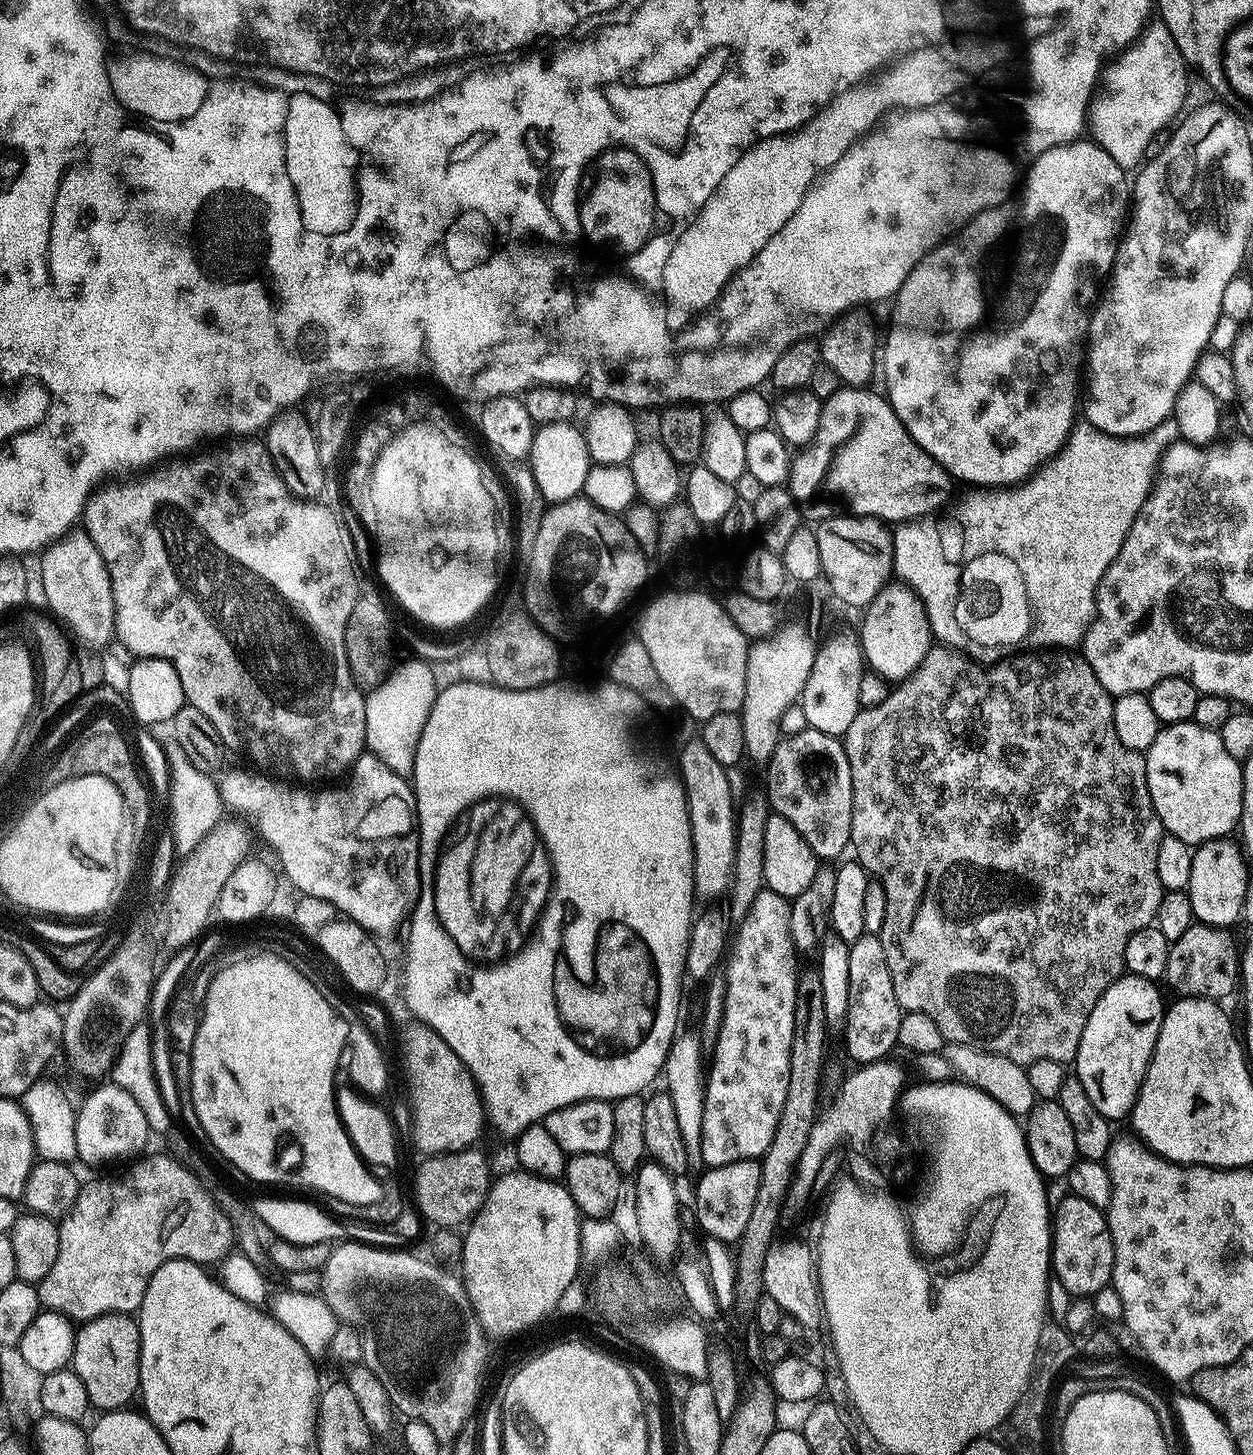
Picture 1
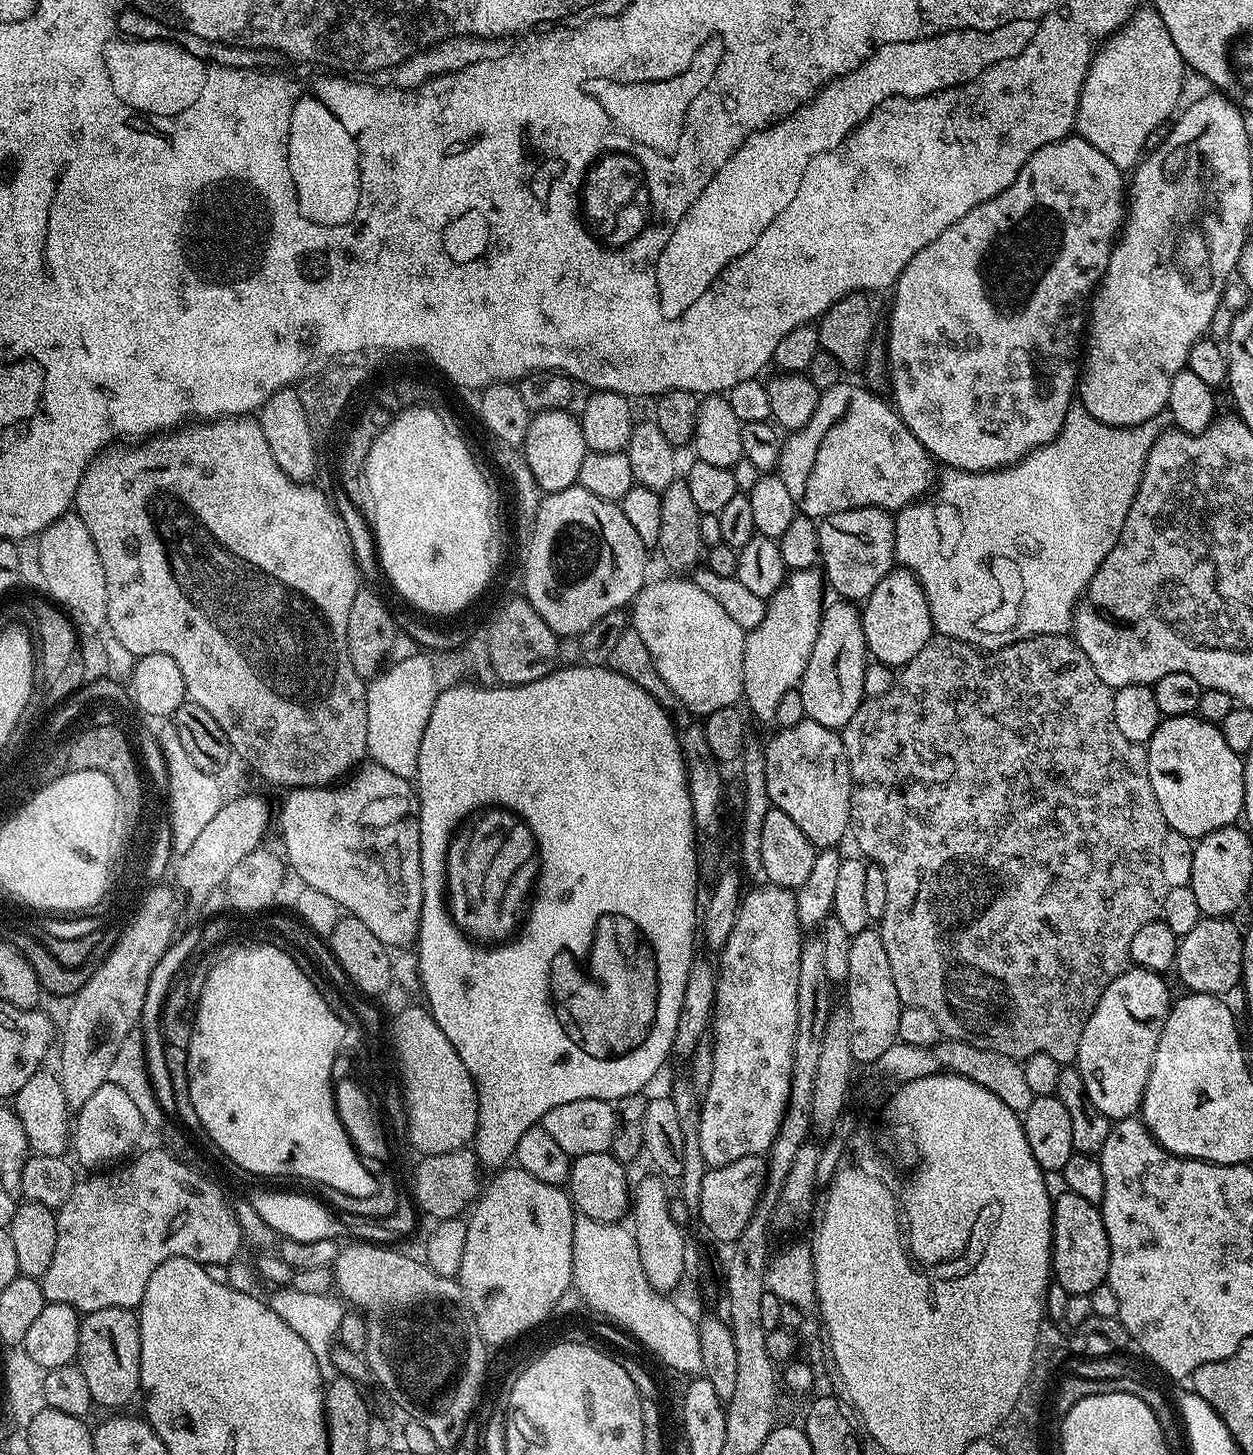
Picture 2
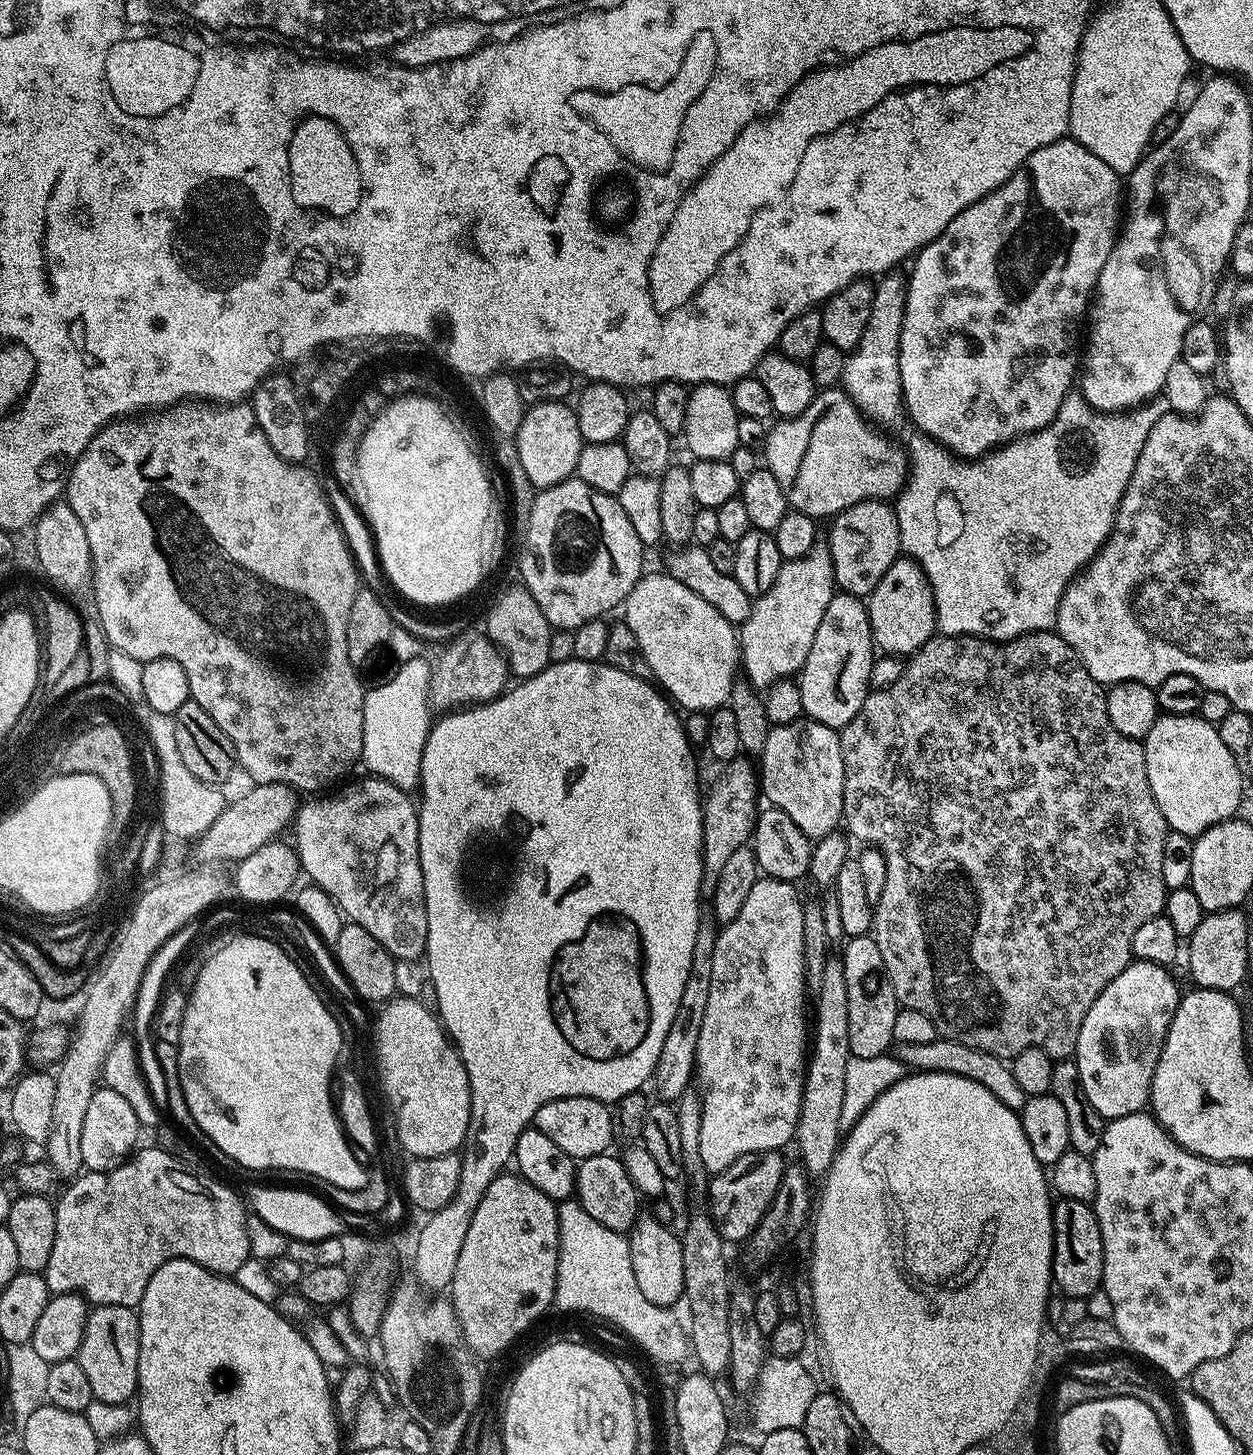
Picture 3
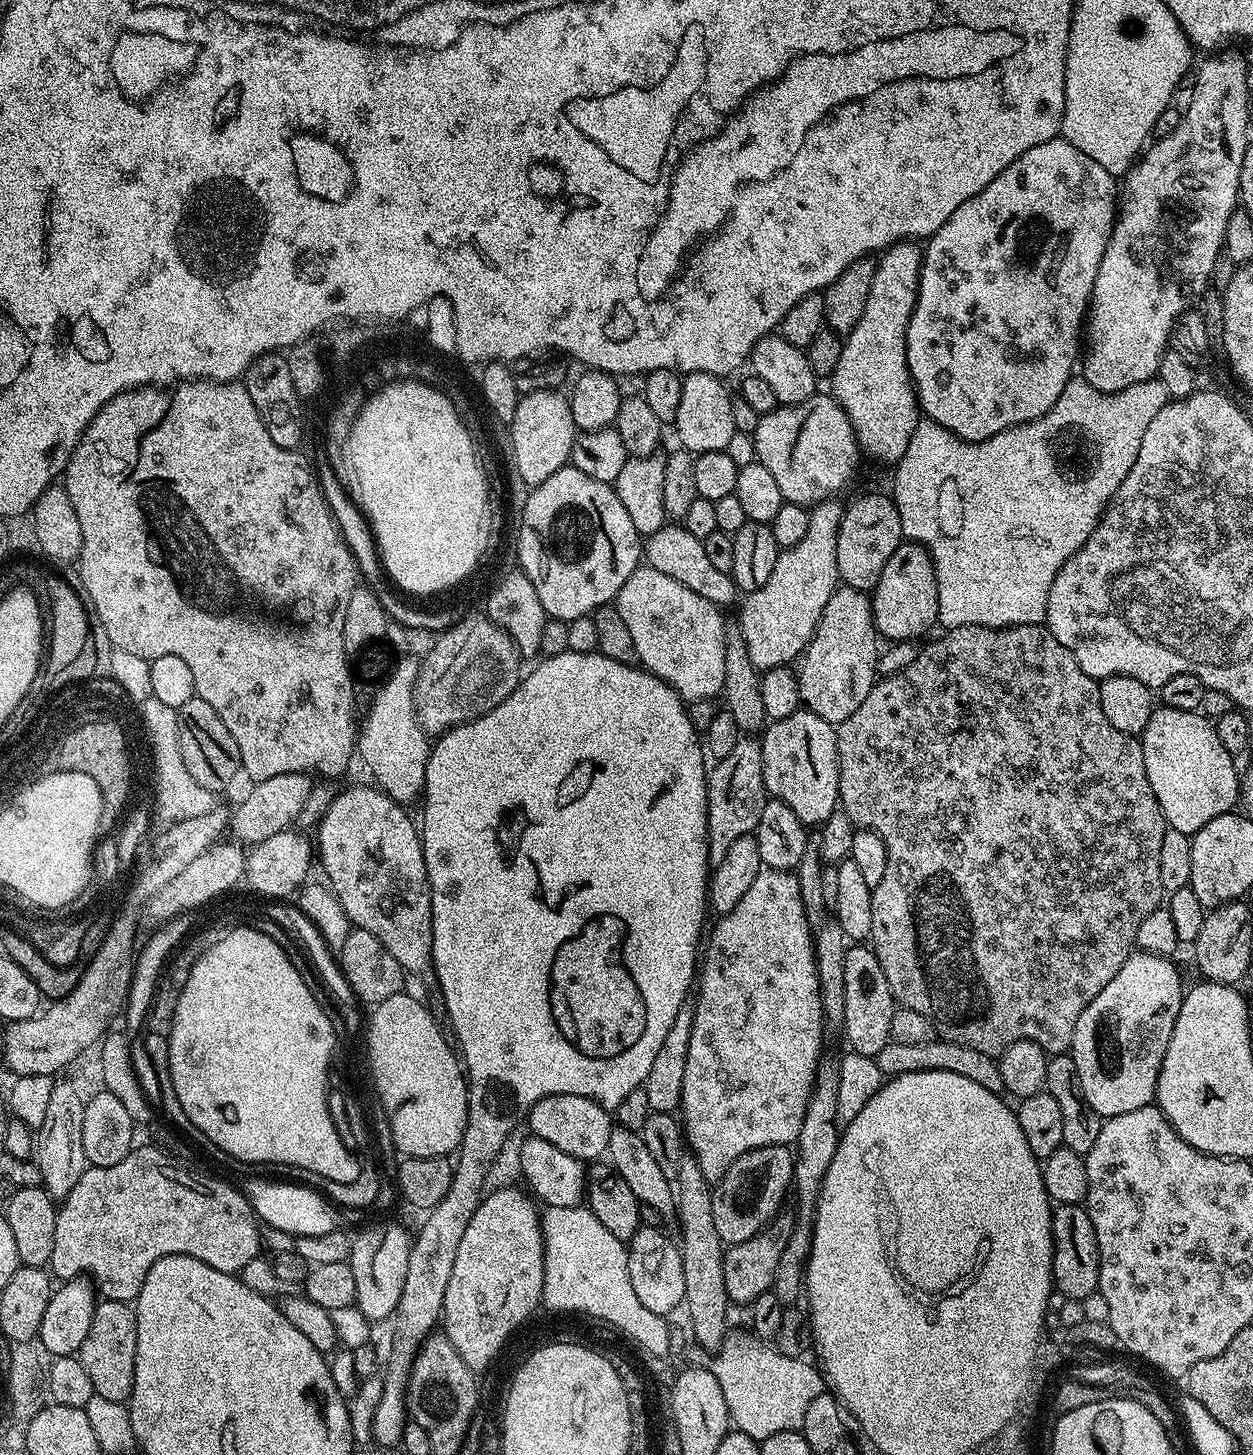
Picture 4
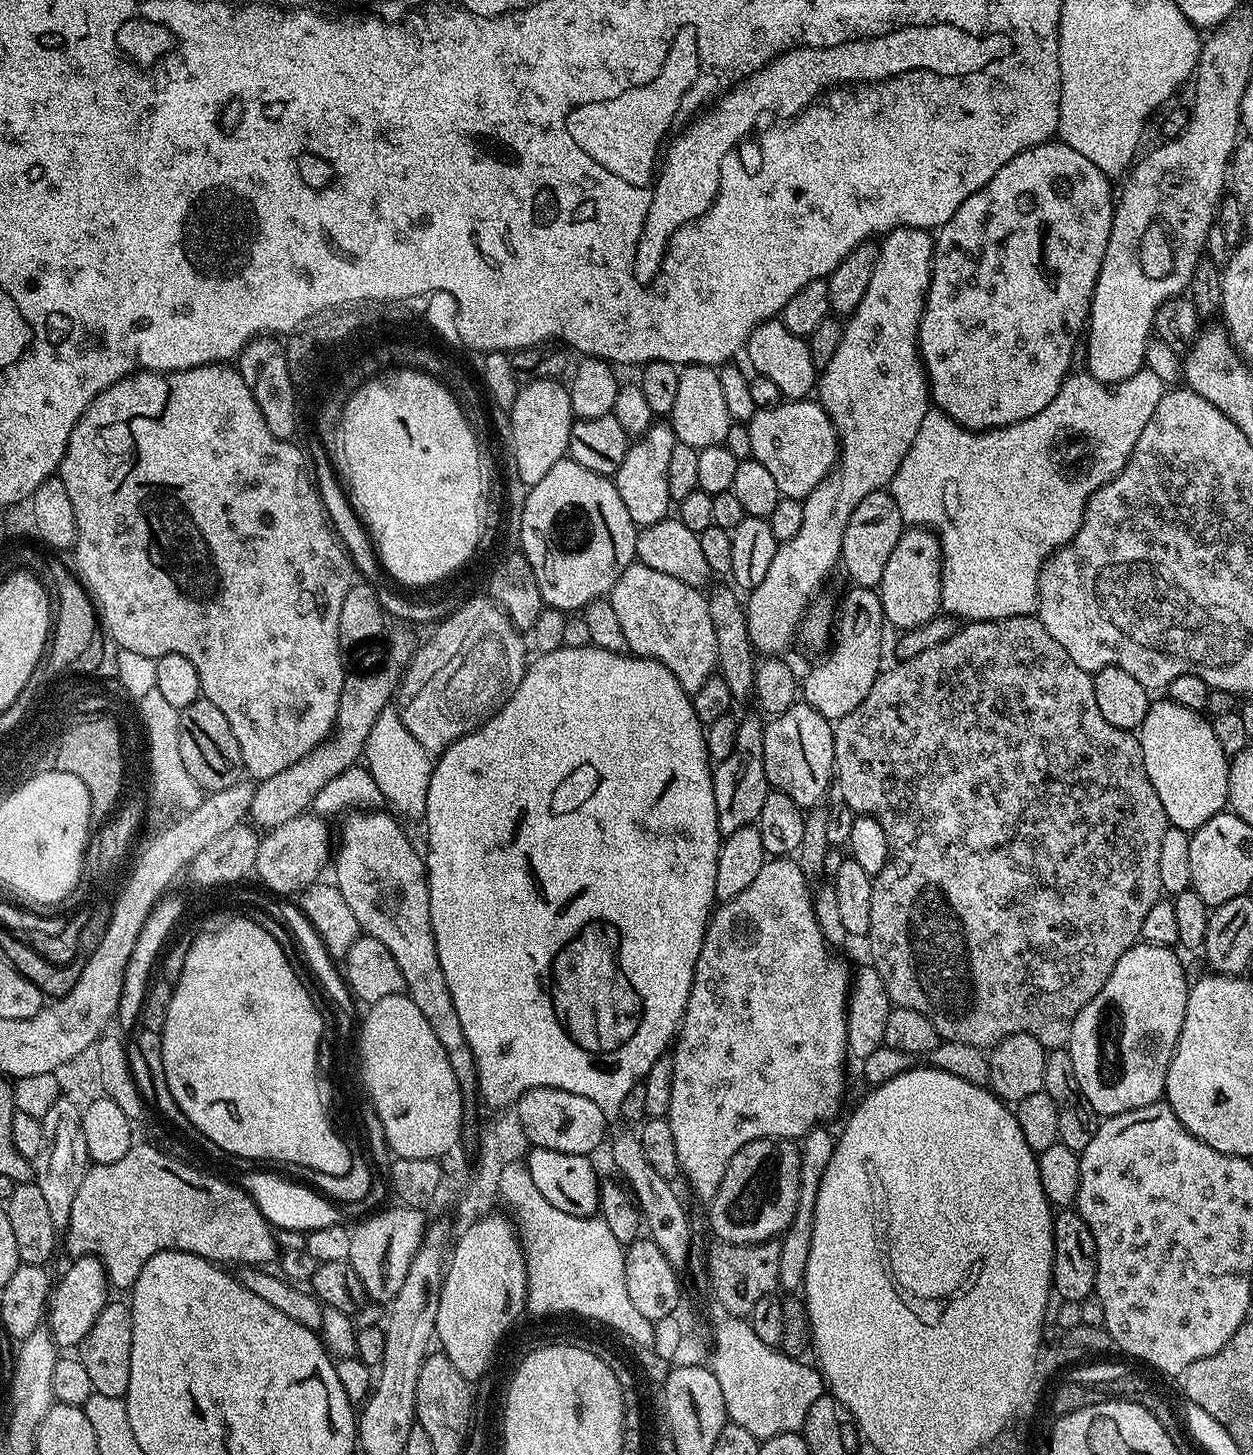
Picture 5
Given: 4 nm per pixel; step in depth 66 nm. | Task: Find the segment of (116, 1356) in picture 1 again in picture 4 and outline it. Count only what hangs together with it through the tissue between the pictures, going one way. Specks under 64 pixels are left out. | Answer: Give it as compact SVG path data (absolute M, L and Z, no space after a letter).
M101 1299L94 1310L86 1342L82 1342L79 1358L97 1396L123 1404L132 1398L134 1386L134 1354L138 1350L138 1322L136 1310L123 1300Z

